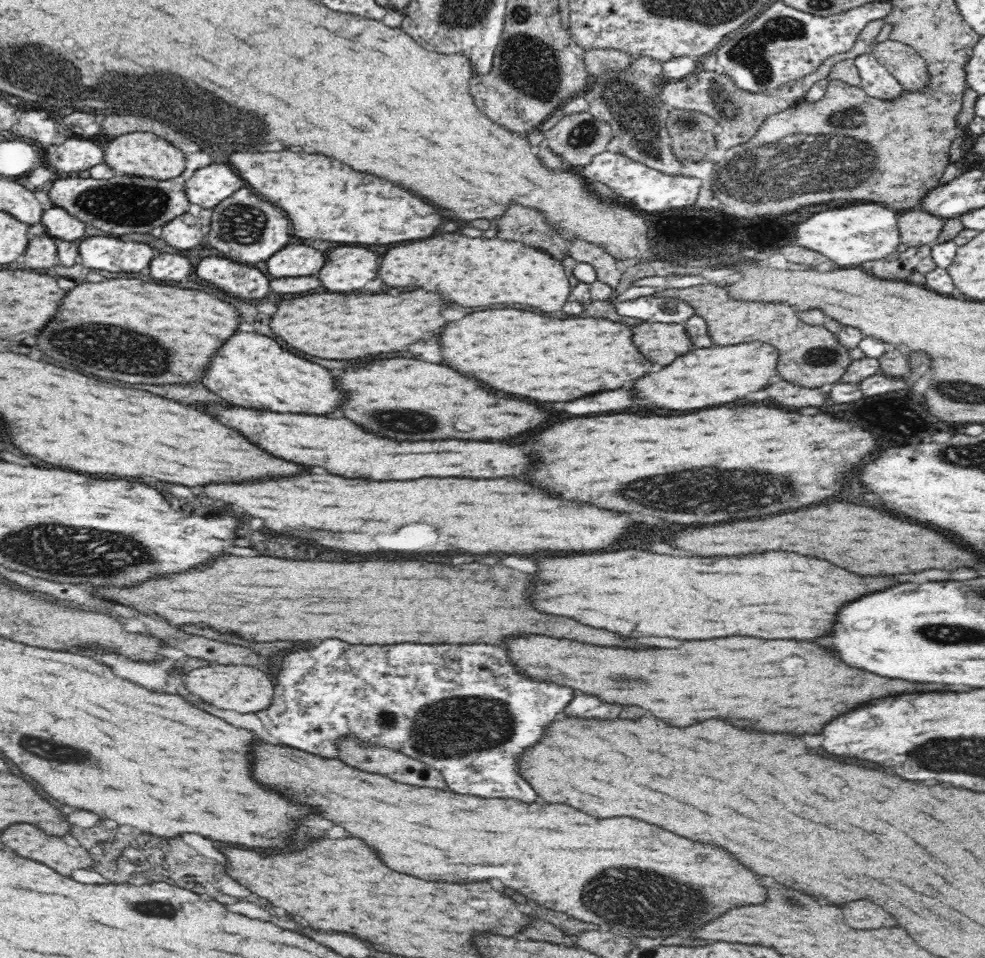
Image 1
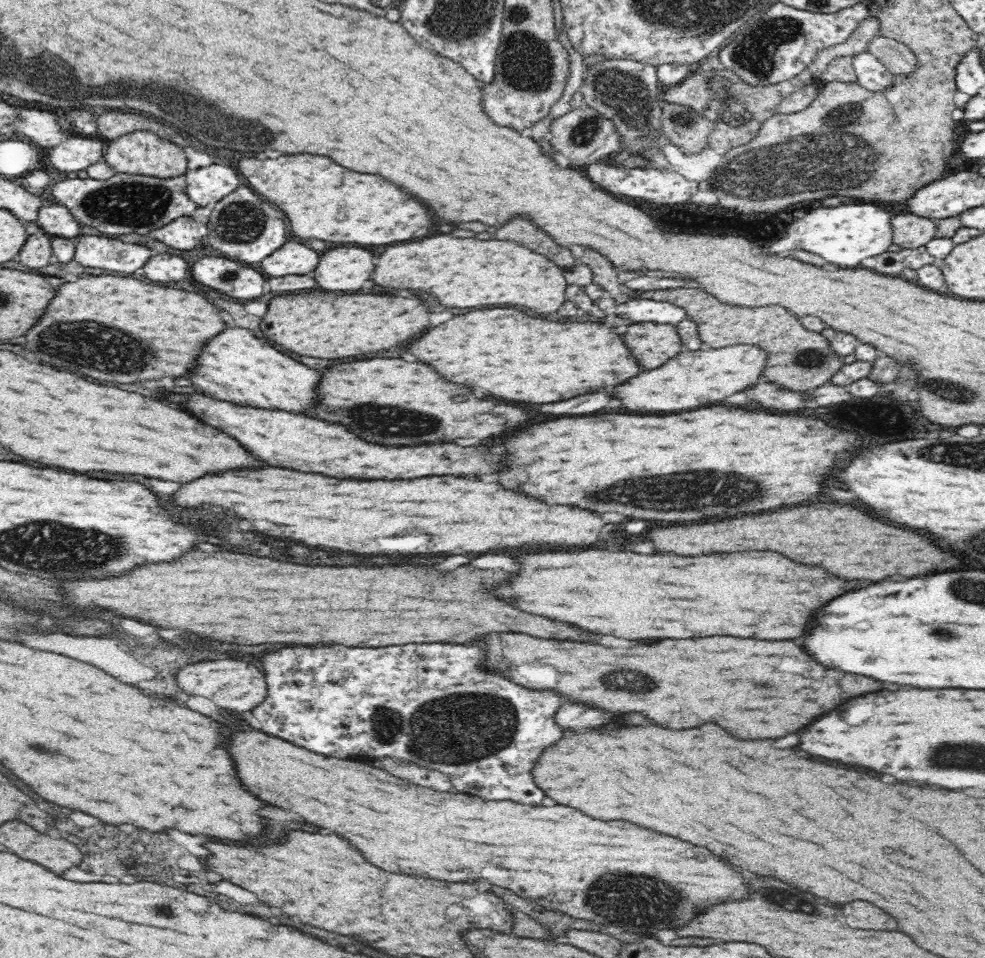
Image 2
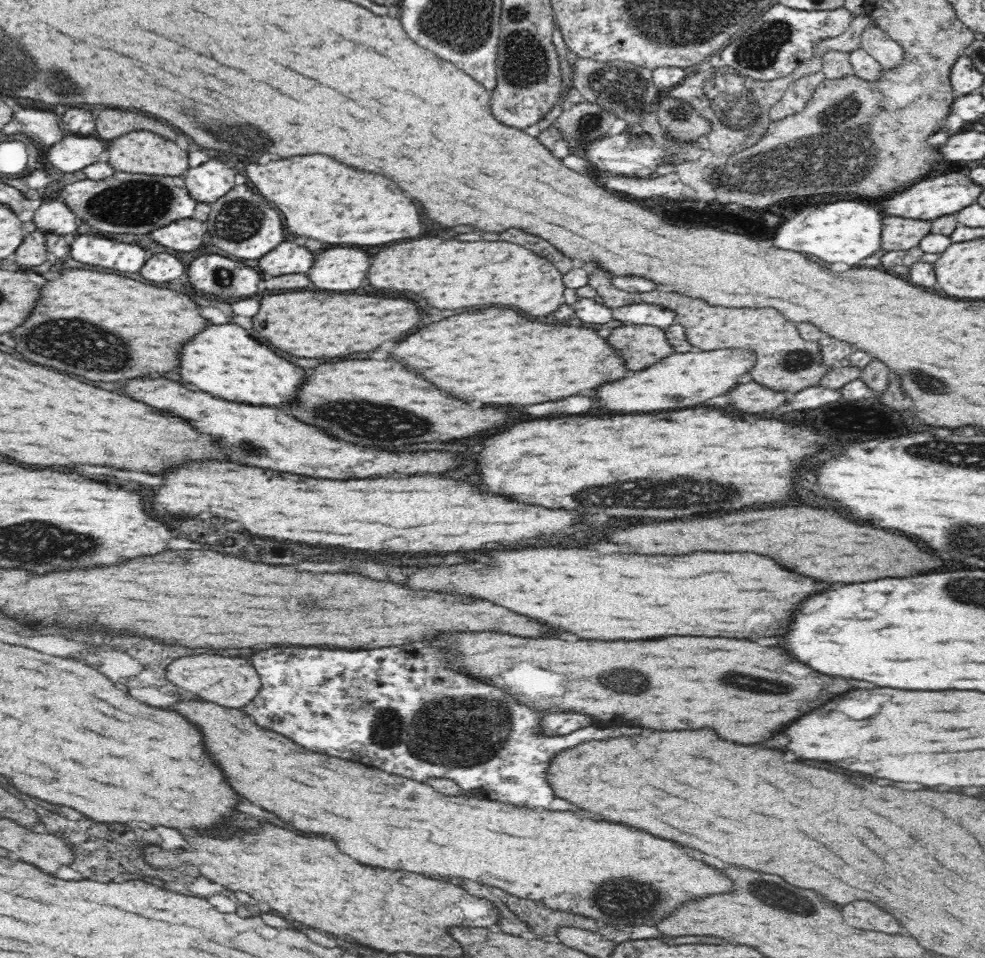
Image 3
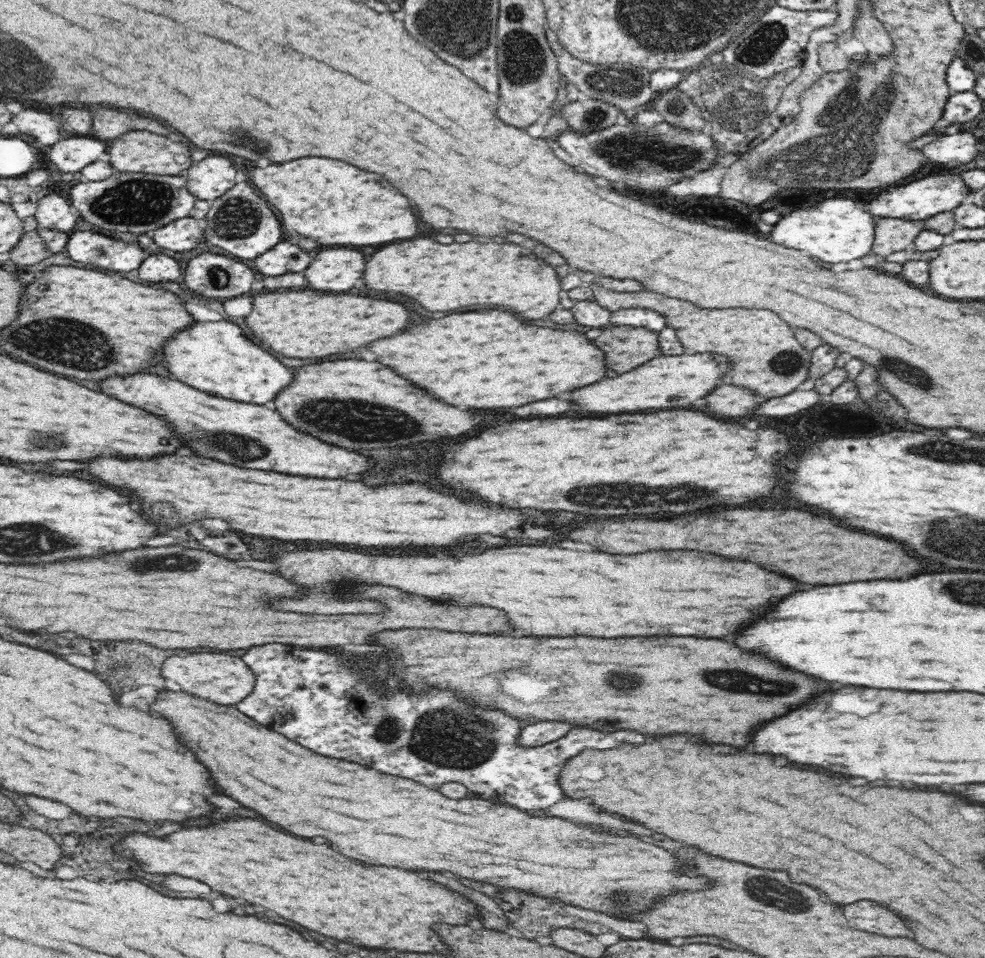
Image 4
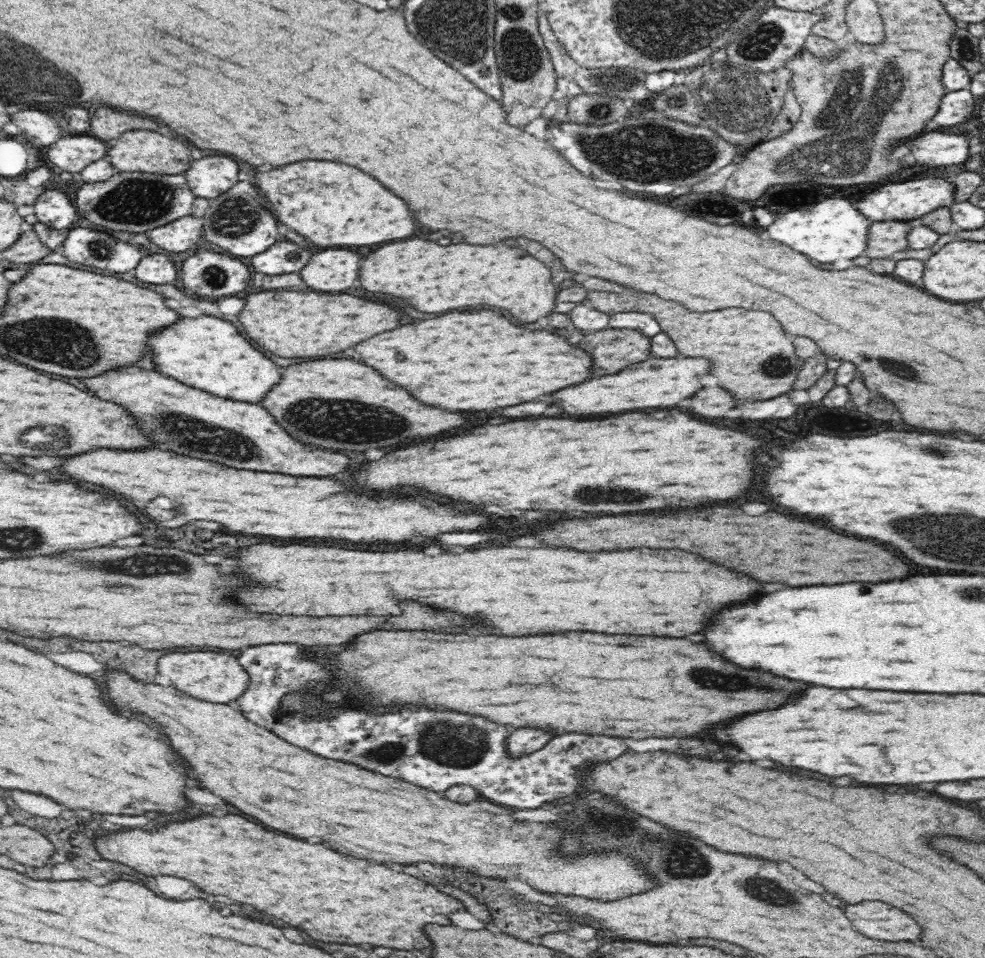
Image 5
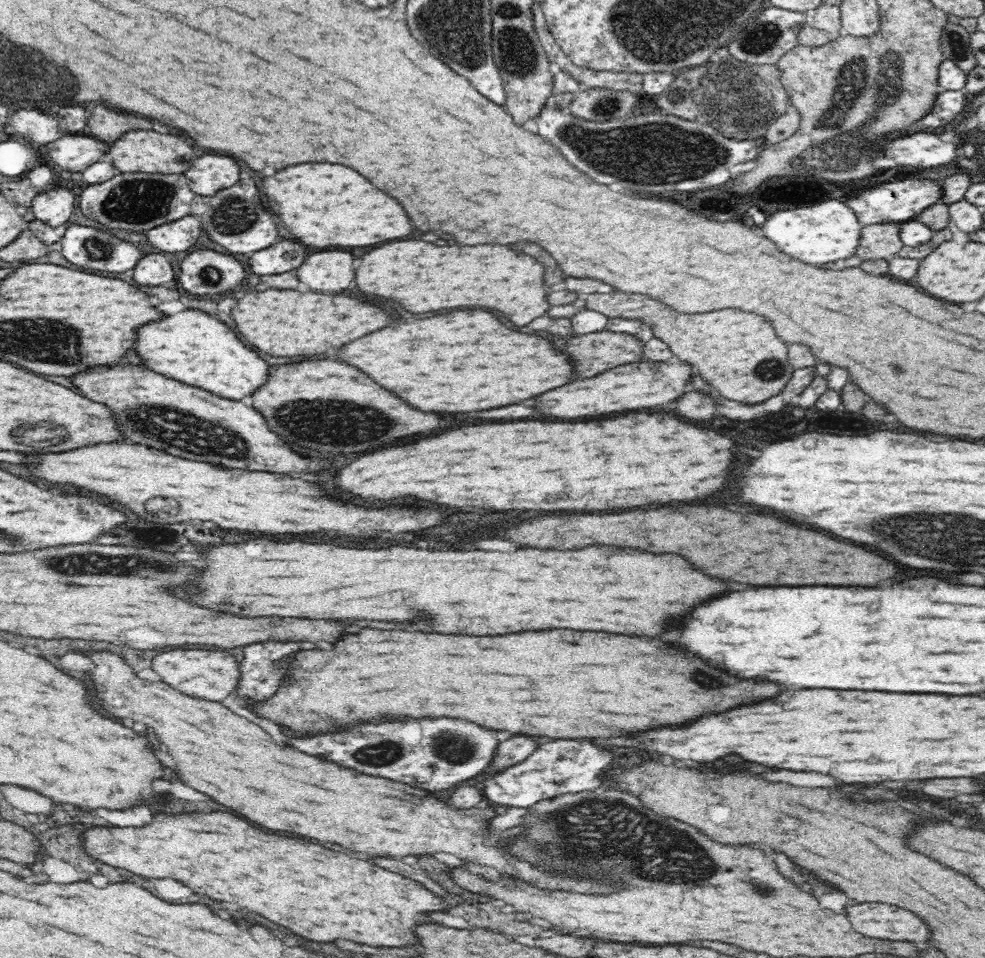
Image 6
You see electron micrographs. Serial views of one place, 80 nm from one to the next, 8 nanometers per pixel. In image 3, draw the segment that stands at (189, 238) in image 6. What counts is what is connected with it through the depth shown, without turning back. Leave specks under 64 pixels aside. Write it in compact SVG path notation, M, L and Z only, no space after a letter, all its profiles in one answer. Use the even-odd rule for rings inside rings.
M184 218L153 230L151 233L160 246L172 248L178 252L192 252L200 248L200 244L206 244L204 238L207 235L207 221Z

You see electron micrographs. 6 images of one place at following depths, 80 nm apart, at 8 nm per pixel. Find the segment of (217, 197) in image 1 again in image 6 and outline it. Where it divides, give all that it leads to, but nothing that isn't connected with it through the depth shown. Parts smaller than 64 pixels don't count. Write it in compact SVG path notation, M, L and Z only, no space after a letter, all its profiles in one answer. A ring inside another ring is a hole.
M206 154L194 160L184 175L193 193L211 197L238 182L239 168L231 158Z

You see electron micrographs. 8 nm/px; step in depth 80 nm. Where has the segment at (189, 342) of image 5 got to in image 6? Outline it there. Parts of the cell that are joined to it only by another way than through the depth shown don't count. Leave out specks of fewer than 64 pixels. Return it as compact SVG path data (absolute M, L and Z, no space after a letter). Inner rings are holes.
M184 310L138 328L136 354L146 368L168 378L204 388L216 396L240 400L250 396L268 378L268 364L256 352L246 348L238 336L220 320L200 310Z

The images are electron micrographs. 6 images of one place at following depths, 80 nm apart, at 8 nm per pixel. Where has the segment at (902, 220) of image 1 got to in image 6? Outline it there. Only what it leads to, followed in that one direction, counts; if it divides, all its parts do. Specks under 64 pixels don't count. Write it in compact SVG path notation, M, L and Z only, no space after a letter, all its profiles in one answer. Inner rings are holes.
M898 223L863 226L856 256L860 256L863 261L894 257L904 246L898 234Z

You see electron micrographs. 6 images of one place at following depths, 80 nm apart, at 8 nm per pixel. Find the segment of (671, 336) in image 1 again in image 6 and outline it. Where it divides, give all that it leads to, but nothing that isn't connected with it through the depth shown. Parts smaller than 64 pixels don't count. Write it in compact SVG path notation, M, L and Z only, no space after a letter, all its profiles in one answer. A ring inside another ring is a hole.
M607 331L587 334L574 335L576 338L570 338L566 342L566 348L562 346L560 352L566 352L570 360L576 364L574 374L578 378L592 378L596 374L602 374L614 366L622 366L630 363L642 361L643 345L636 337L624 333Z

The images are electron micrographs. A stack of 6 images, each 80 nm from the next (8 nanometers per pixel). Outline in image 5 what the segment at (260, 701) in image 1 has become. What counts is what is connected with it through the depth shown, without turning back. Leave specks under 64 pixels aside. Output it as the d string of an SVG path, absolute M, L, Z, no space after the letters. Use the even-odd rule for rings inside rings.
M189 651L170 652L158 658L157 672L170 678L170 682L200 700L228 704L230 700L236 700L248 688L248 673L242 670L238 659L227 652L215 651Z

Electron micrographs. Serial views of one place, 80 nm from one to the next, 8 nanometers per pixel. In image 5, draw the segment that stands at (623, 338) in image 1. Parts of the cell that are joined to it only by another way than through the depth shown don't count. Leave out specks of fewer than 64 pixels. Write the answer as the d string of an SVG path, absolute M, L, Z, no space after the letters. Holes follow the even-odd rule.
M492 310L450 312L418 324L406 324L360 342L360 346L354 346L354 352L358 352L358 362L372 366L384 378L402 386L426 406L436 406L442 410L494 410L530 402L560 388L584 382L590 378L592 366L590 356L568 344L562 336L514 326L510 320Z

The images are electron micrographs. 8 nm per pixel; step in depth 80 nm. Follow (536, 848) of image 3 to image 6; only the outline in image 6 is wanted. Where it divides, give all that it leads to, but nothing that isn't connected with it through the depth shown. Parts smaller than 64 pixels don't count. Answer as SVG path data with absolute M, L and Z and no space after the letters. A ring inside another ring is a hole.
M84 650L84 654L94 662L94 670L88 676L100 708L114 718L142 722L174 758L176 768L172 770L176 778L208 794L214 802L244 814L252 822L270 830L288 830L308 838L336 842L368 856L386 856L386 852L392 856L448 852L482 866L492 866L498 872L514 874L540 888L586 894L612 892L604 882L548 876L528 862L514 860L498 844L484 846L488 838L486 826L494 816L492 807L457 809L438 801L427 790L344 770L294 748L282 750L270 734L218 702L188 697L162 681L139 678L120 655L111 651Z

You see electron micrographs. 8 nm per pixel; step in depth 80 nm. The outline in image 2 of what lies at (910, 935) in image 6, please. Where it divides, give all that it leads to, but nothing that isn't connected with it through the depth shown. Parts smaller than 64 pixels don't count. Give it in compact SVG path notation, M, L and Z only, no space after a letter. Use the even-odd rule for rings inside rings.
M850 902L842 908L848 926L862 930L898 930L898 922L870 902Z

